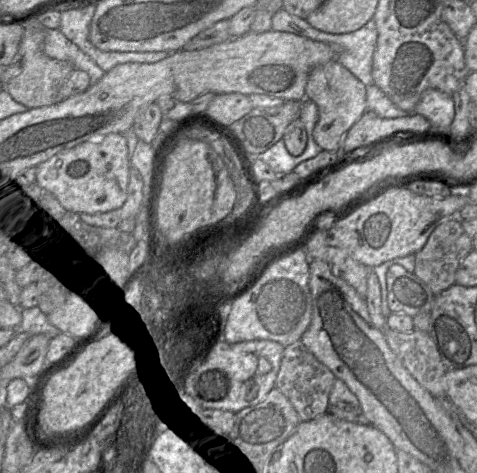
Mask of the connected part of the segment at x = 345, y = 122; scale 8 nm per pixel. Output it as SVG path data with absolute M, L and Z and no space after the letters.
M336 59L311 70L306 85L306 99L318 107L319 119L313 136L323 150L342 152L344 135L367 111L366 93L366 86Z

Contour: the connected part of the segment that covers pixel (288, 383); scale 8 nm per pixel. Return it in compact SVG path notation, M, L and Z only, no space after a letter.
M298 340L285 347L275 387L292 403L301 421L311 421L328 412L329 396L336 376Z

